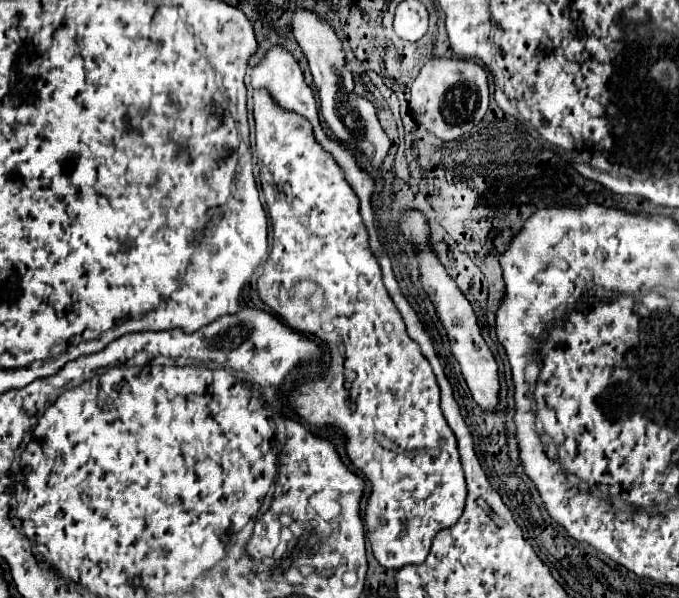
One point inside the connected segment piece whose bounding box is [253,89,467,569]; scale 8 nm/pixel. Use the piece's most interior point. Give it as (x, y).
(321, 277)

